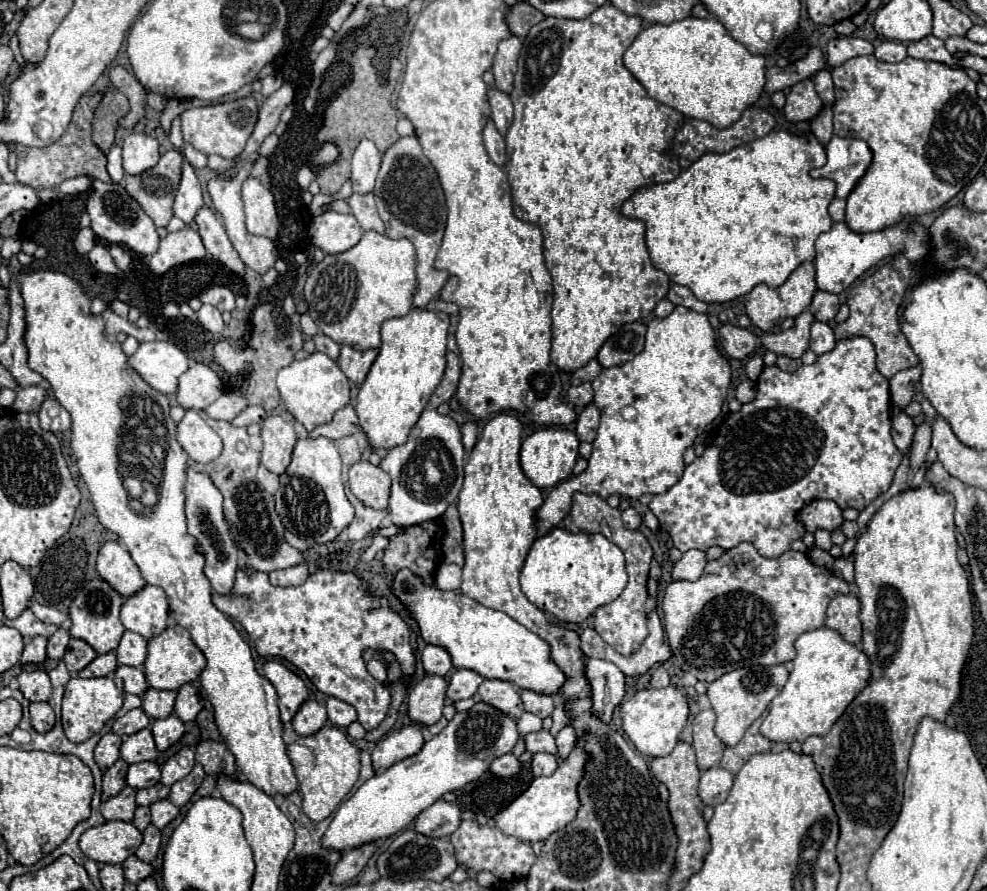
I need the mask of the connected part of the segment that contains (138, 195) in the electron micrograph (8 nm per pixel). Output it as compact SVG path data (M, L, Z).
M177 150L163 154L159 164L137 176L125 176L125 190L141 204L155 226L167 226L173 216L173 198L181 178L183 156Z

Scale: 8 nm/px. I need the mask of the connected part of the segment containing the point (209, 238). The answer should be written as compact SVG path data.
M203 206L197 216L195 216L195 224L199 230L199 236L203 238L203 244L207 248L207 252L221 264L225 264L229 270L233 270L235 274L243 276L245 264L241 262L241 258L237 256L225 226L221 224L221 220L215 216L215 212L207 206Z

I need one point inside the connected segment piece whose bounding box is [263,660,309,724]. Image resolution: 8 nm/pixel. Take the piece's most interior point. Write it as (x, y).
(292, 692)

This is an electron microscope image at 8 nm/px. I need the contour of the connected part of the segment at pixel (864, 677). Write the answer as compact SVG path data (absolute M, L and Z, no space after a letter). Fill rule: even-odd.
M827 626L801 634L795 642L795 650L797 656L789 680L781 694L773 698L771 710L761 724L761 734L773 742L803 742L813 734L827 734L835 720L871 680L869 656Z

